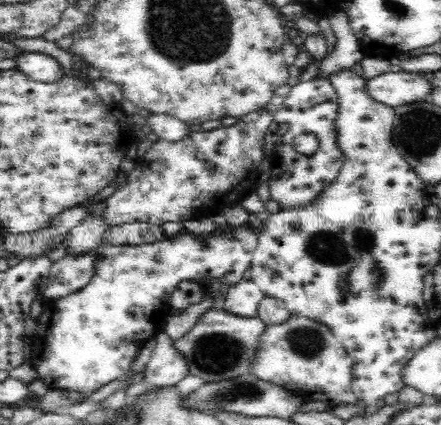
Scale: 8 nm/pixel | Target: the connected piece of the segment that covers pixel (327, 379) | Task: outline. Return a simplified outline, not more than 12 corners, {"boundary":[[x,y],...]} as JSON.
{"boundary":[[291,314],[268,326],[252,373],[322,403],[353,403],[351,359]]}

